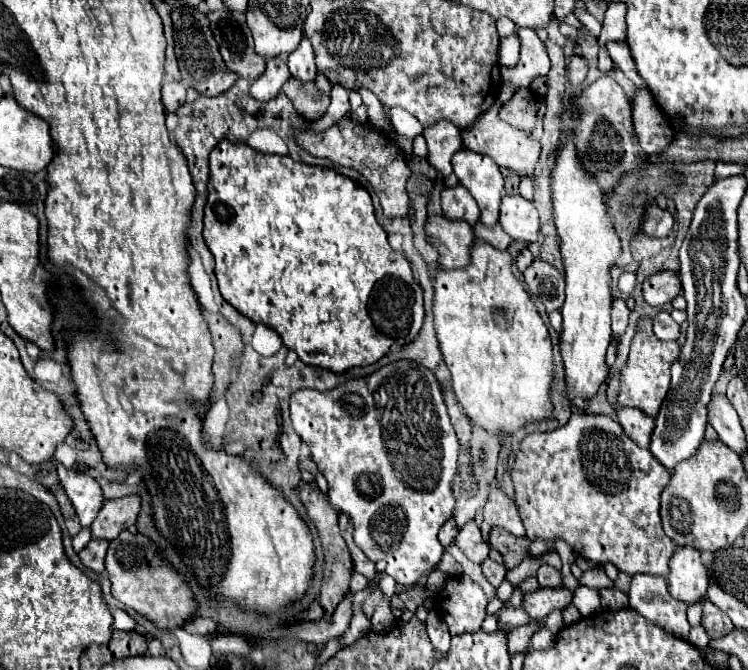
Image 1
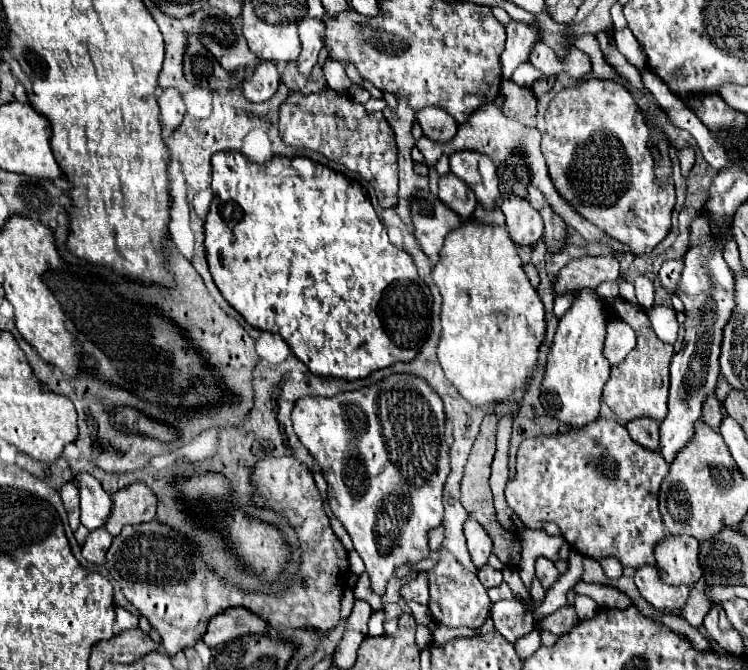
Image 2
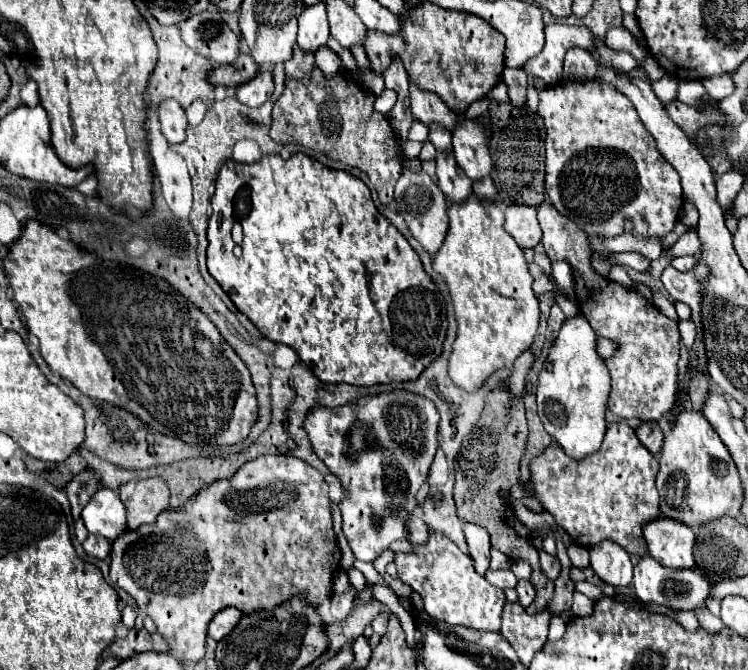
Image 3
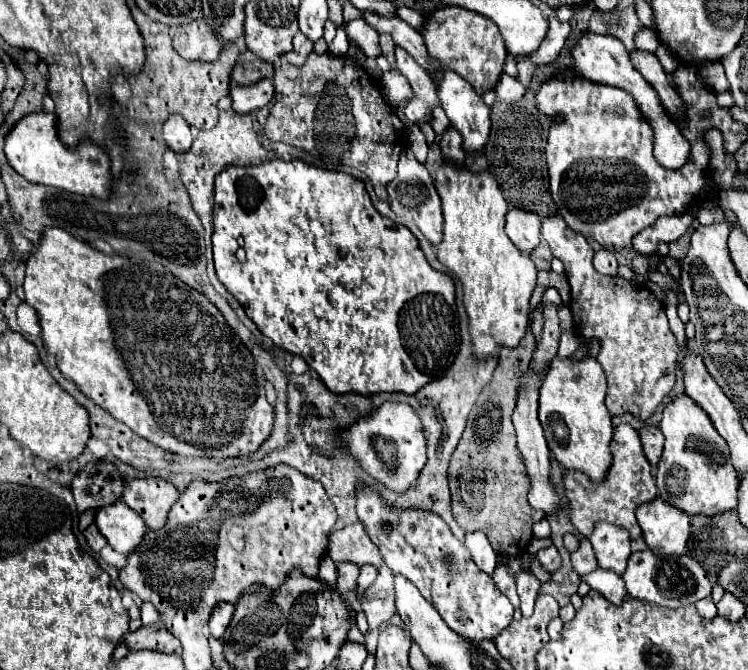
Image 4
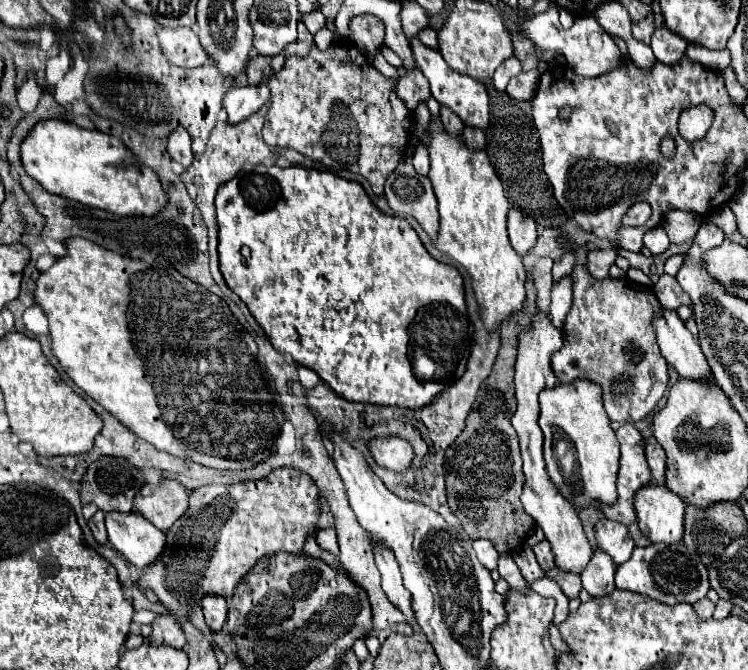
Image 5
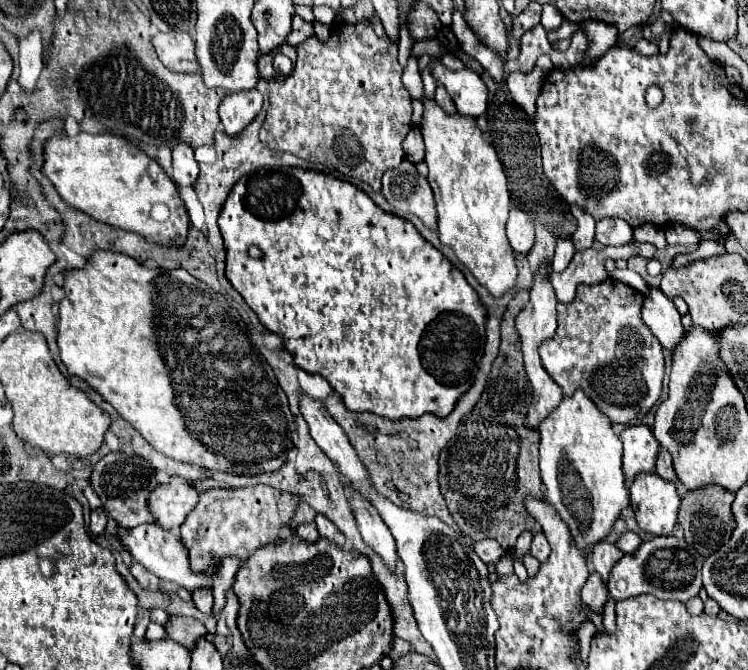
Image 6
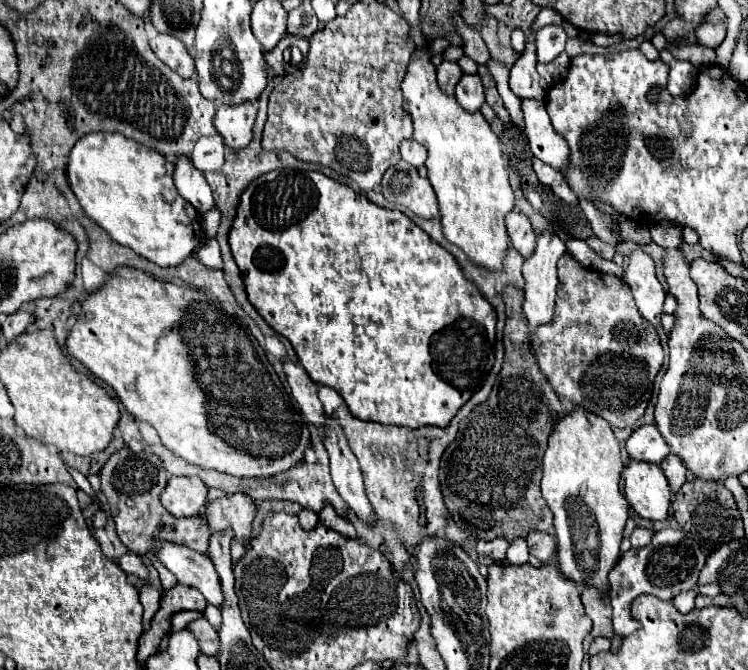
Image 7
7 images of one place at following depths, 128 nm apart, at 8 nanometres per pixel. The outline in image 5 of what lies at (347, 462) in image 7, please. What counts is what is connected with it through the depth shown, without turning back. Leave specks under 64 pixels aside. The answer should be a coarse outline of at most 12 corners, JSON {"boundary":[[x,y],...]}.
{"boundary":[[376,546],[376,566],[388,600],[420,630],[412,612],[412,594],[400,580],[392,552]]}

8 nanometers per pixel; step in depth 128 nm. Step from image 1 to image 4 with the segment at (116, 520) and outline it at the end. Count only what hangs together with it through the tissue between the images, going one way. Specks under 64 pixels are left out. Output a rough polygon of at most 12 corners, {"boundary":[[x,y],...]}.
{"boundary":[[162,478],[128,480],[122,500],[150,530],[166,522],[178,490]]}

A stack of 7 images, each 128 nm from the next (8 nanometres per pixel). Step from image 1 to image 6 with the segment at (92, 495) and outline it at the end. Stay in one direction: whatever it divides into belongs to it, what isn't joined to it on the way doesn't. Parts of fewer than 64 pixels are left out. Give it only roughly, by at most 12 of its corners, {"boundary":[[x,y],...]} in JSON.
{"boundary":[[156,524],[130,530],[118,540],[138,564],[158,578],[196,590],[210,586],[190,570],[178,530]]}

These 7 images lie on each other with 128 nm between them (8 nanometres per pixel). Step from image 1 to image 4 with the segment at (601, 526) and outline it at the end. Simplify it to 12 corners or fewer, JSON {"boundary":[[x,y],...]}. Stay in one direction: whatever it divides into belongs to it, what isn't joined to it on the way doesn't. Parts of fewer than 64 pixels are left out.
{"boundary":[[630,424],[614,428],[600,484],[564,470],[570,522],[586,538],[610,522],[638,540],[634,512],[656,498]]}

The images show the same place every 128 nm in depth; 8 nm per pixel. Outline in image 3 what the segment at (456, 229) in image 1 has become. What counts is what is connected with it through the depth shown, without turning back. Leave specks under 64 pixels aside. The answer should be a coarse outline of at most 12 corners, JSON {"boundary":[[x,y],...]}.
{"boundary":[[404,168],[398,214],[430,256],[448,232],[448,202],[426,172]]}

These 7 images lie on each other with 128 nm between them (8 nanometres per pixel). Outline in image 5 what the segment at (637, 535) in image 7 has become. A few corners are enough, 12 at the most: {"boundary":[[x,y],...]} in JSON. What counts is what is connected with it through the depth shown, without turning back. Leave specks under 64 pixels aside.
{"boundary":[[602,518],[594,526],[598,548],[616,566],[630,558],[634,540],[624,524]]}

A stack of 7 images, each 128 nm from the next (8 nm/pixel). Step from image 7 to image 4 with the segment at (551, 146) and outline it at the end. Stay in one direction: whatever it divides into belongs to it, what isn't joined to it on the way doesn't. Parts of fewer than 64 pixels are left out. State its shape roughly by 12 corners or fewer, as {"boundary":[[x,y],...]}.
{"boundary":[[502,74],[494,92],[498,100],[512,104],[526,88],[518,78]]}

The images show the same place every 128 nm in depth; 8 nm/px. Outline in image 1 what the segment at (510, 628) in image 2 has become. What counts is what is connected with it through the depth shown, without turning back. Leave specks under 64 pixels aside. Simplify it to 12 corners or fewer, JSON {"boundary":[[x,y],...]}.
{"boundary":[[500,608],[502,626],[518,628],[530,622],[522,608]]}

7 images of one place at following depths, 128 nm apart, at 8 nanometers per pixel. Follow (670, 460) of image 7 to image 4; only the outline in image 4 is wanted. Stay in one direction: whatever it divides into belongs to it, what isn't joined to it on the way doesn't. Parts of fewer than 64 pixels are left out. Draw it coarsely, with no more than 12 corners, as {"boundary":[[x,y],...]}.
{"boundary":[[658,426],[640,430],[644,454],[656,466],[662,454],[664,436]]}

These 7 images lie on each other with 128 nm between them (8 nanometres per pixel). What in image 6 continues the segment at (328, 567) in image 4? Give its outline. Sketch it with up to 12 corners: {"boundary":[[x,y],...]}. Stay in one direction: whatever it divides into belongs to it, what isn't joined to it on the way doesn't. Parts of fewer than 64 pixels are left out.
{"boundary":[[316,516],[320,538],[326,538],[340,548],[346,538],[334,528],[326,516]]}

